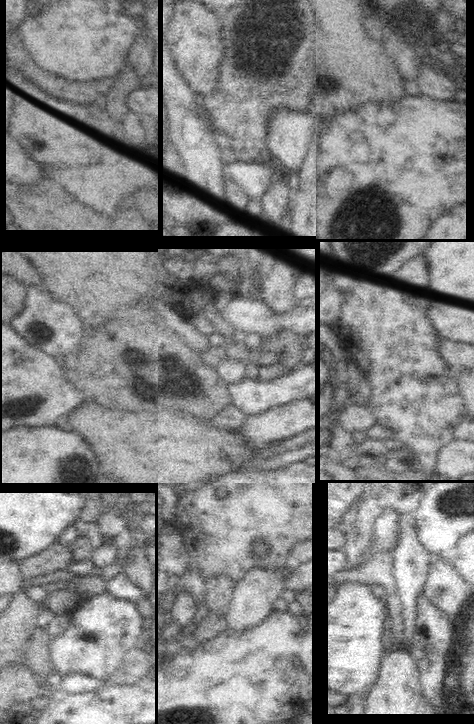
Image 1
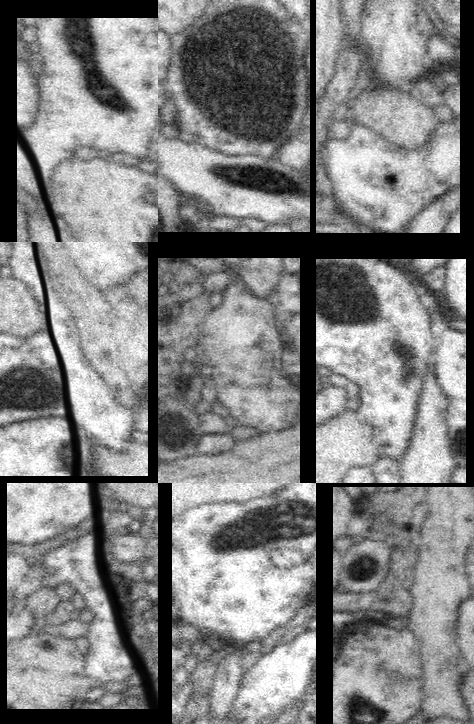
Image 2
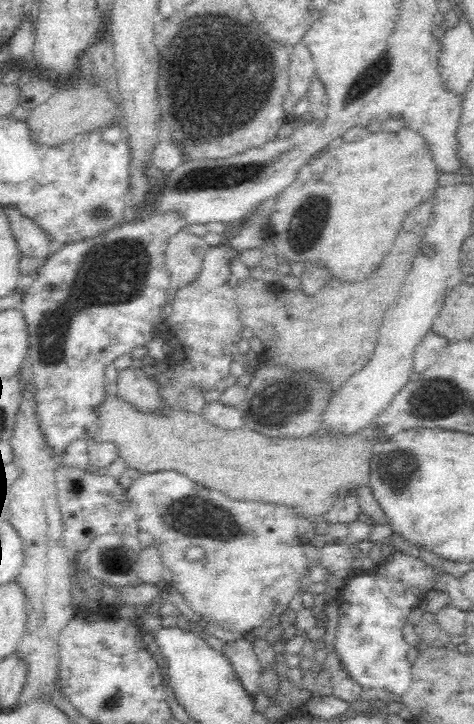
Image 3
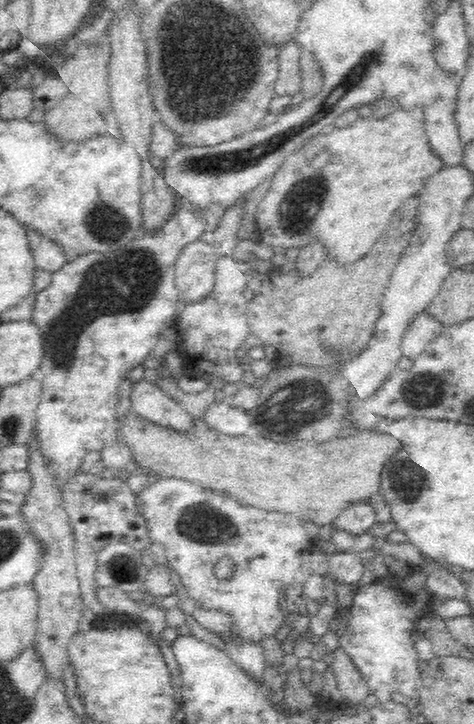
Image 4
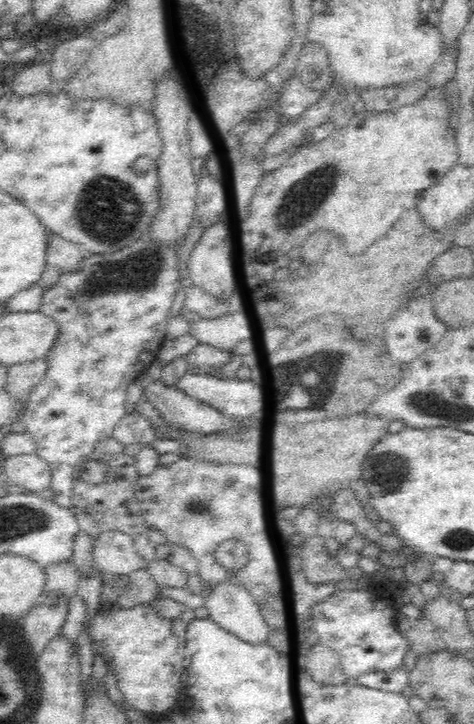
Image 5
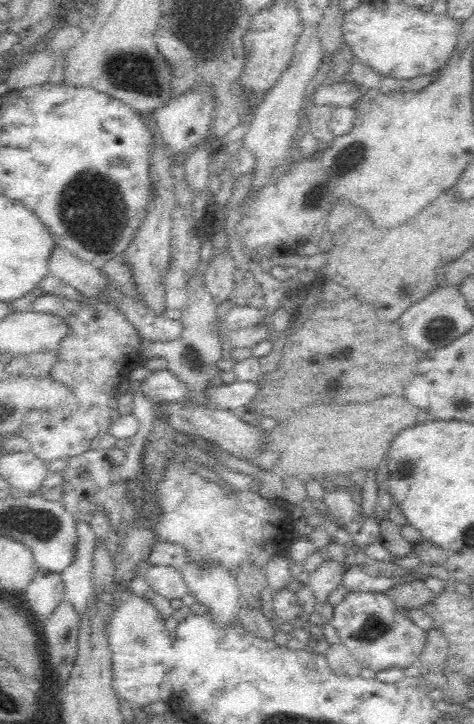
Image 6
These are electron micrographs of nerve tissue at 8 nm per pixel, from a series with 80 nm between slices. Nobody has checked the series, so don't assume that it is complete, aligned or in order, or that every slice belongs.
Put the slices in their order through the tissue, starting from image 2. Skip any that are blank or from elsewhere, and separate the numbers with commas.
2, 3, 4, 5, 1, 6

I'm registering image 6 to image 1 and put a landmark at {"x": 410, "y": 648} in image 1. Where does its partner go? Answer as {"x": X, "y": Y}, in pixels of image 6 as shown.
{"x": 77, "y": 664}

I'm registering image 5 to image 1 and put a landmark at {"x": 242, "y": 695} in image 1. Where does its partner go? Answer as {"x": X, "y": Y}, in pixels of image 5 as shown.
{"x": 246, "y": 698}

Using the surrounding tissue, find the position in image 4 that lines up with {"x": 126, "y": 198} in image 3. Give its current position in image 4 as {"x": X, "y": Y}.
{"x": 135, "y": 207}

